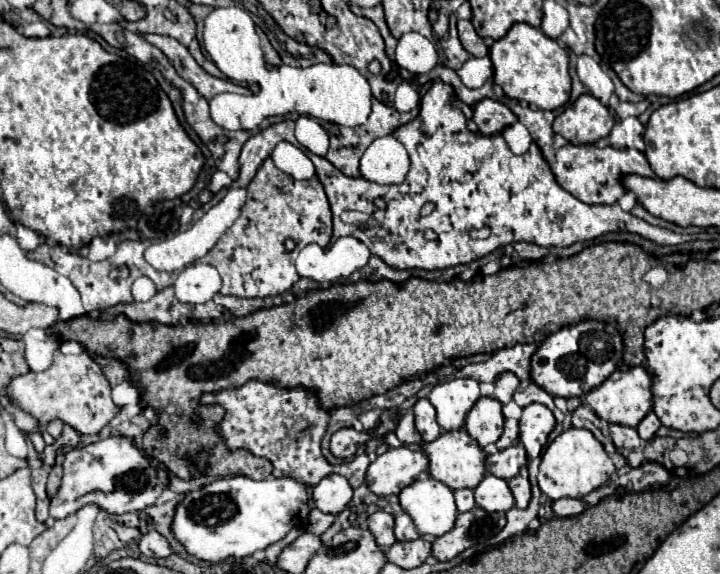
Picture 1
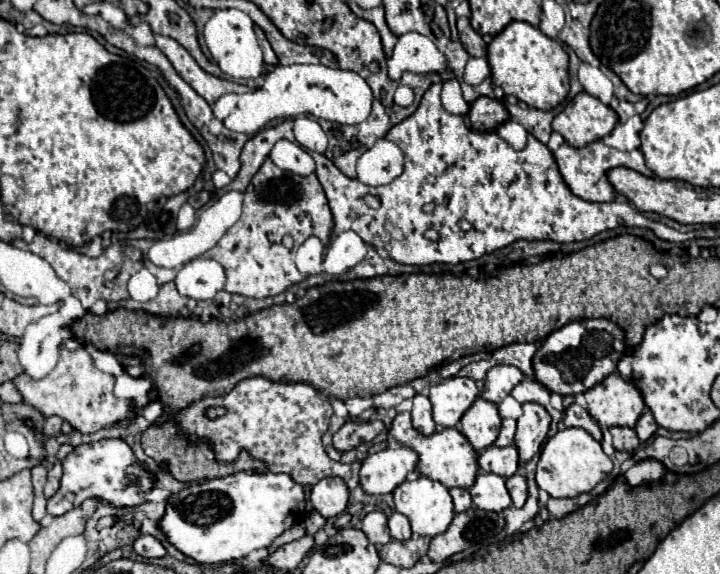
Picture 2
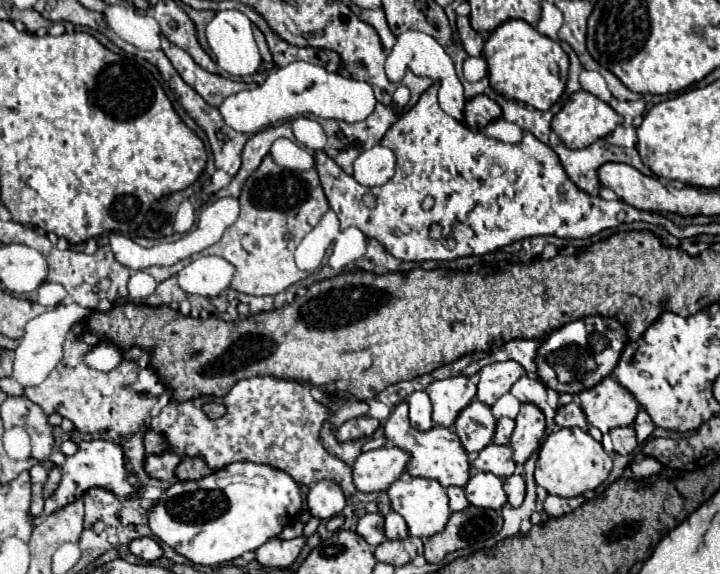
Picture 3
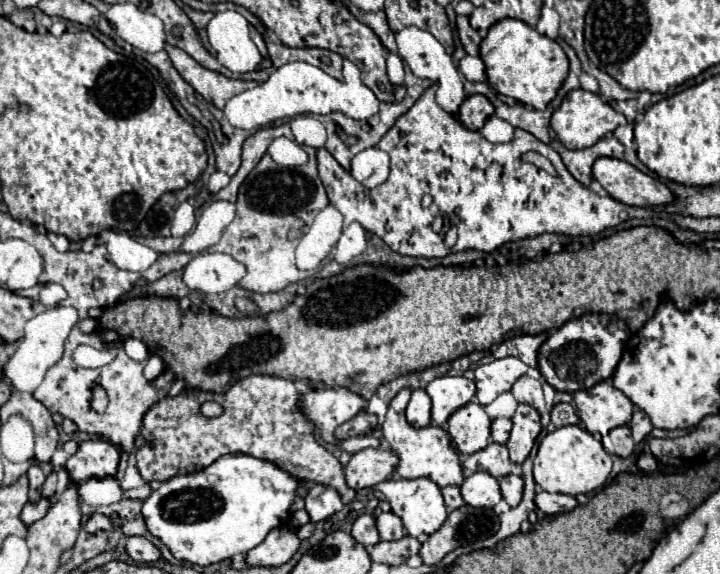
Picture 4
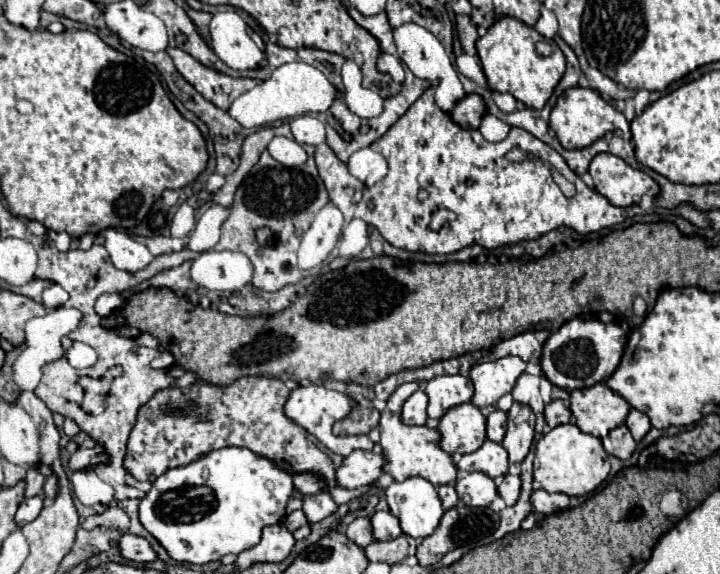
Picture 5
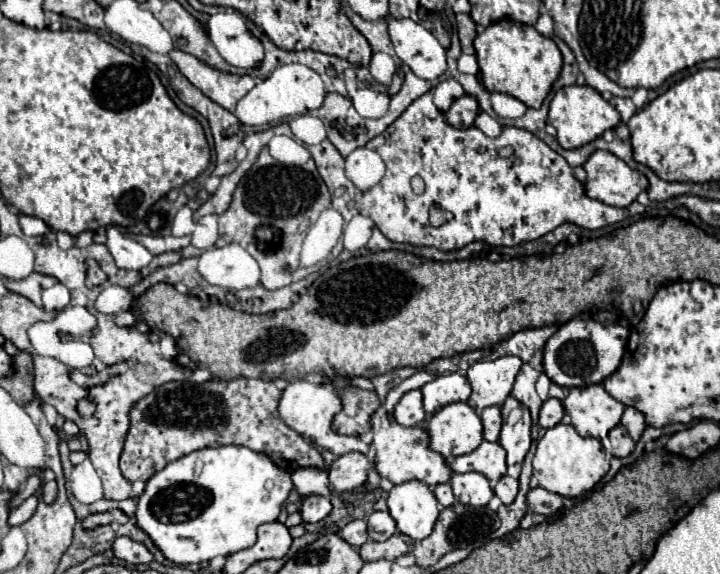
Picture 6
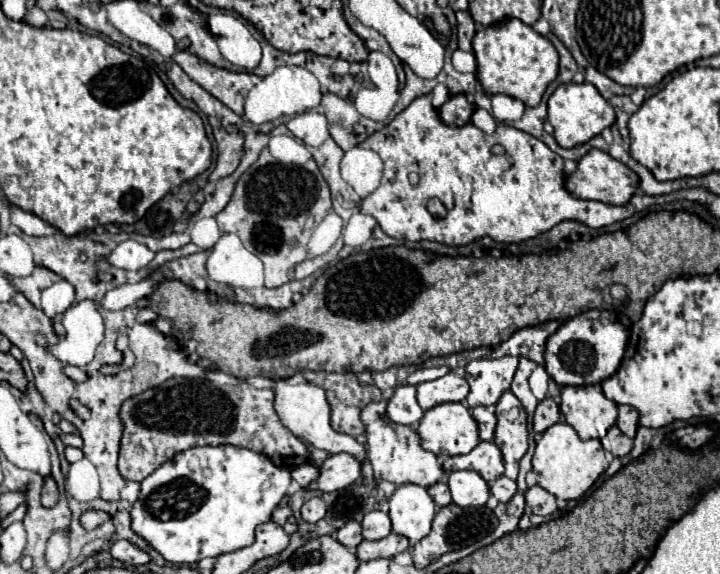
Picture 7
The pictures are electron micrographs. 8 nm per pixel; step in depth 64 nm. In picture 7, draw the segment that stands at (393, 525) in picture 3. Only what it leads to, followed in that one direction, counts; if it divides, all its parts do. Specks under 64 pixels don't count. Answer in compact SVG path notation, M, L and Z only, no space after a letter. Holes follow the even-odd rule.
M368 512L362 520L362 536L366 540L382 540L392 532L392 522L386 512Z

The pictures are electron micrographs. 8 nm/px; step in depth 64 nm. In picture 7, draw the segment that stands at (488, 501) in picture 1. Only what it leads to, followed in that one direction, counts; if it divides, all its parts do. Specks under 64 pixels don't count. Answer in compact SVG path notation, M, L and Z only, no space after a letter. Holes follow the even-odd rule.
M472 470L450 472L448 486L452 492L452 502L460 504L462 508L484 506L490 496L490 488L486 480L478 472L472 472Z

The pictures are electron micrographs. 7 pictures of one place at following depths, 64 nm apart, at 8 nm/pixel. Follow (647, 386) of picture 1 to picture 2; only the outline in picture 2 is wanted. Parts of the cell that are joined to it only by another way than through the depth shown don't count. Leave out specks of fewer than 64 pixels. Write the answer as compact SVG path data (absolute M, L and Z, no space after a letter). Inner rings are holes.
M618 372L610 374L600 384L584 392L584 398L592 418L606 428L634 428L646 408L640 388L634 382L622 378Z

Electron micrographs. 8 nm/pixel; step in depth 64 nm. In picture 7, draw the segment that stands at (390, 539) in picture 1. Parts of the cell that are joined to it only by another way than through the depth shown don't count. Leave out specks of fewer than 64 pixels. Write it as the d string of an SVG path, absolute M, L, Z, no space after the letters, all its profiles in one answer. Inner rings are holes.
M348 522L338 530L338 542L342 542L346 548L354 550L364 538L362 538L362 524L360 522Z

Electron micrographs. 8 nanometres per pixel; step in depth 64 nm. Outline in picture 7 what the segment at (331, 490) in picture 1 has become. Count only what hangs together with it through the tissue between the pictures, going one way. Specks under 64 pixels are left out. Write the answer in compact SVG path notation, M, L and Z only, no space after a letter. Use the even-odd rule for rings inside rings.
M310 498L302 506L302 520L318 522L318 520L322 520L326 516L326 510L328 510L328 506L326 506L326 502L322 498Z

